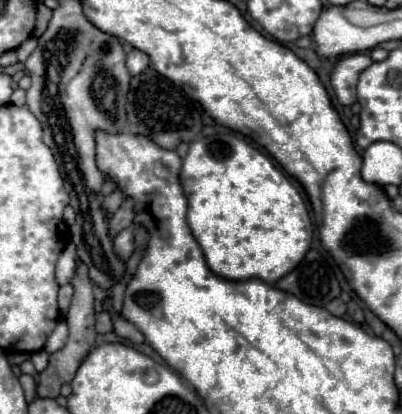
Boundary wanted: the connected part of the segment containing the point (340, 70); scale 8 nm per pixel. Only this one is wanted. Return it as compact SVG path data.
M350 54L336 62L332 70L332 88L342 106L352 106L356 102L356 84L362 70L372 64L368 54Z

